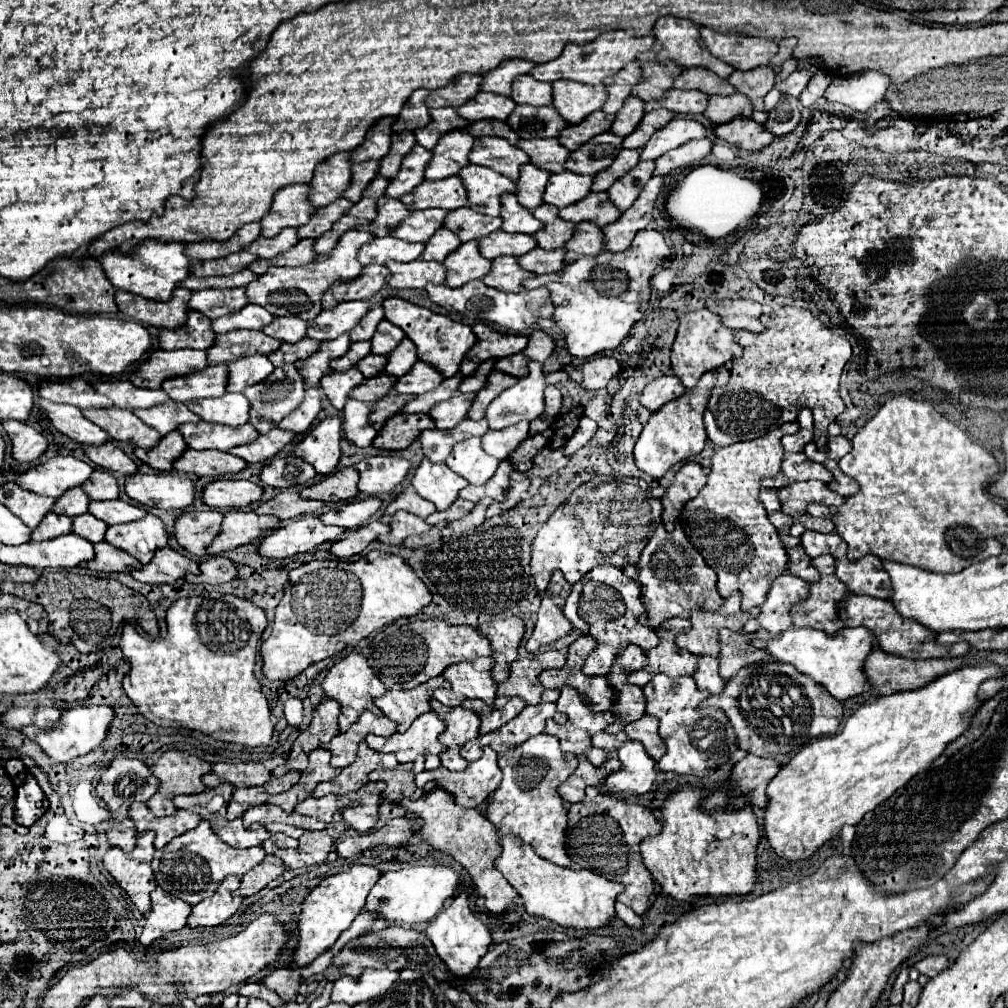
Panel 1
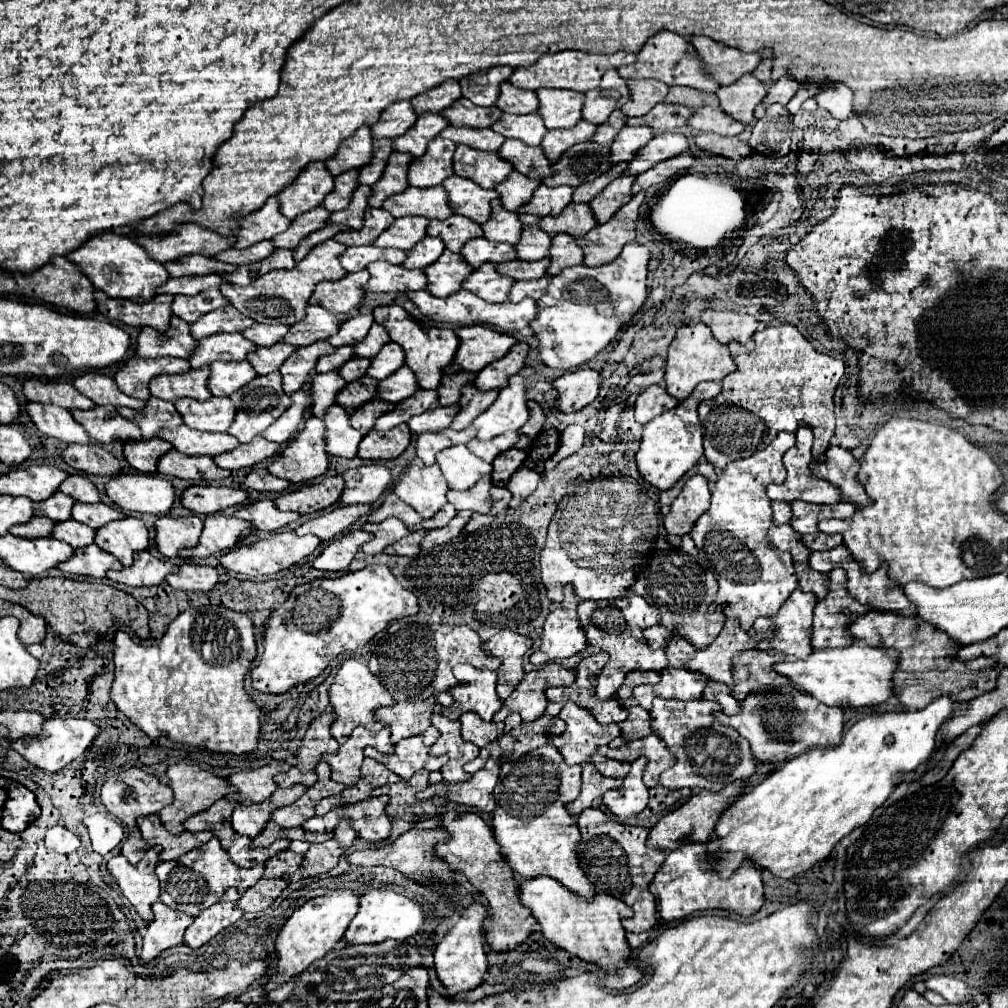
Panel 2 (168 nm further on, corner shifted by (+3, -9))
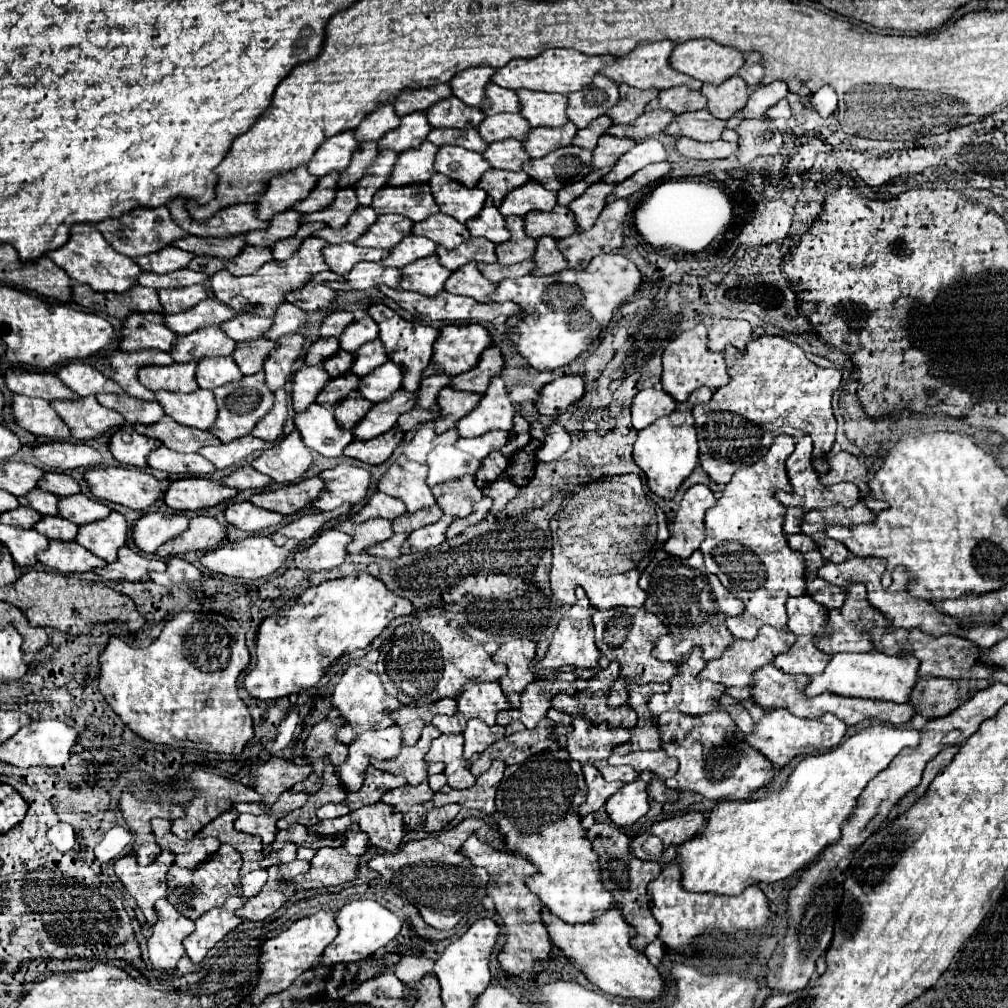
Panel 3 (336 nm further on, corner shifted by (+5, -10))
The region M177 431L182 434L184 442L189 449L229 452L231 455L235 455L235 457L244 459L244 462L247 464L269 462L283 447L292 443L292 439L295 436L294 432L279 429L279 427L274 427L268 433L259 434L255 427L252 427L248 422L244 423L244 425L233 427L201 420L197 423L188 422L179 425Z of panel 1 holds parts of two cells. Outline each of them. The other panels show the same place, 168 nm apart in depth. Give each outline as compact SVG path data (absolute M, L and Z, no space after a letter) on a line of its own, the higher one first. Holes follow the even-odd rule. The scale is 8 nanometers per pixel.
M209 421L184 423L177 427L189 449L230 452L237 445L252 443L259 437L250 423L240 426L219 425Z
M274 427L268 433L259 434L252 443L237 445L229 452L235 457L244 459L247 464L267 463L275 457L276 453L281 451L294 439L294 432Z

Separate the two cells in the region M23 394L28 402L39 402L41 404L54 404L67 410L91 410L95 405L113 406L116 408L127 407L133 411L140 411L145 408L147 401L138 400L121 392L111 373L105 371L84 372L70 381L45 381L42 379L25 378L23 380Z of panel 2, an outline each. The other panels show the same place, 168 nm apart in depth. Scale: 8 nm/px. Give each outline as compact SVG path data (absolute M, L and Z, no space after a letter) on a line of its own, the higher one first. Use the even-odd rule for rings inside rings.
M105 371L84 372L71 378L71 383L79 393L87 396L96 405L127 407L133 411L145 408L147 401L138 400L121 392L111 373Z
M25 378L23 394L28 402L54 404L67 410L91 410L95 403L87 396L79 393L70 381L45 381L42 379Z

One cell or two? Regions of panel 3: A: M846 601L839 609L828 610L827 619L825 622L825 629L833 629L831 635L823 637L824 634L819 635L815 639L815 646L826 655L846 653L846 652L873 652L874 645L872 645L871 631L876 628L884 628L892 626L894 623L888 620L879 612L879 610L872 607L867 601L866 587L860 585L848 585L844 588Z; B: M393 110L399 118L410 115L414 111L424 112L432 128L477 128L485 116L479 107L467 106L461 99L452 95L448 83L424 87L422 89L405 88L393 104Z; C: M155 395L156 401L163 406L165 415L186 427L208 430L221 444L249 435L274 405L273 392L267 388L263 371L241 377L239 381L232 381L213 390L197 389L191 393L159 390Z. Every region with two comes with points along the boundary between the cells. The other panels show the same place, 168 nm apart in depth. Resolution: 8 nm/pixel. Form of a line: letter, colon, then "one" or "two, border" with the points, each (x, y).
A: one
B: two, border (451, 94), (435, 102), (424, 112)
C: two, border (212, 390), (211, 392), (217, 404), (217, 416), (207, 429)

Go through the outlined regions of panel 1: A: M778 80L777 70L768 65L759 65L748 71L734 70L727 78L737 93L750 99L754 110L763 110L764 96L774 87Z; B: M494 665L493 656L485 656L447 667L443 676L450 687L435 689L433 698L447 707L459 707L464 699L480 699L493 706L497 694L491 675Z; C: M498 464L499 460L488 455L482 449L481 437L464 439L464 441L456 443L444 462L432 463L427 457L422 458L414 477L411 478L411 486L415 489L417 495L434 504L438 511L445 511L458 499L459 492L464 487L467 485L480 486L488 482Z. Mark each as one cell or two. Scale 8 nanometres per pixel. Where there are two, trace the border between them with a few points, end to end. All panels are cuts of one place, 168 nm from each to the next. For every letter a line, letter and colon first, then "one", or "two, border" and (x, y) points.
A: one
B: one
C: two, border (442, 462), (457, 472), (469, 484)

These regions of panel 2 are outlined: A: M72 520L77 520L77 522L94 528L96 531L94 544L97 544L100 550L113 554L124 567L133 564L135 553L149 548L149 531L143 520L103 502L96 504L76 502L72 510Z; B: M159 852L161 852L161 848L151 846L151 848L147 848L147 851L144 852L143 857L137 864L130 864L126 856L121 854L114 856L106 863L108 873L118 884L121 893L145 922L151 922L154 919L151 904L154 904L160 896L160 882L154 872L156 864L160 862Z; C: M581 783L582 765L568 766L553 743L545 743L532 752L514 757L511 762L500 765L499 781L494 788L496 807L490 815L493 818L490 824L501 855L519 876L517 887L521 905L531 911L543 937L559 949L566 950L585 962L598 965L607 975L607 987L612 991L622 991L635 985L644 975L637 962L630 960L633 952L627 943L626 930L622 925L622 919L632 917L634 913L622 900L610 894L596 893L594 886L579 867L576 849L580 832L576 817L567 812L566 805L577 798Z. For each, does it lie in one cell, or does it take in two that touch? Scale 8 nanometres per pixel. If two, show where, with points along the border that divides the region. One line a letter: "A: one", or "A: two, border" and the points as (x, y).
A: two, border (127, 514), (123, 519), (114, 519), (105, 523), (96, 531)
B: one
C: two, border (519, 878), (533, 878), (544, 874), (586, 897), (595, 892)

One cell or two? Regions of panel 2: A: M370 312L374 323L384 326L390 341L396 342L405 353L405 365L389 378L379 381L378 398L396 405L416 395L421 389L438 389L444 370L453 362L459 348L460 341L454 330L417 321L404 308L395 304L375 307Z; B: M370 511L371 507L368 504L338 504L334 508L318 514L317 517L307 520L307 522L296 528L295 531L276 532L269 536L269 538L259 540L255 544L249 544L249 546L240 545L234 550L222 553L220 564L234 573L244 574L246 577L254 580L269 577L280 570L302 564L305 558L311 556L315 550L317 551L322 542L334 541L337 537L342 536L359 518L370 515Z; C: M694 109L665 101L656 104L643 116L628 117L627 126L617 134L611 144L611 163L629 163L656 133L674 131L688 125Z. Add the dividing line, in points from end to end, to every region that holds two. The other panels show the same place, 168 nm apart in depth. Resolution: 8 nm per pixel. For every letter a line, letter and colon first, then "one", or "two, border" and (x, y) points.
A: two, border (405, 365), (412, 371), (421, 388)
B: two, border (293, 531), (298, 534), (313, 533), (322, 541)
C: two, border (627, 125), (642, 124), (651, 127), (656, 132)

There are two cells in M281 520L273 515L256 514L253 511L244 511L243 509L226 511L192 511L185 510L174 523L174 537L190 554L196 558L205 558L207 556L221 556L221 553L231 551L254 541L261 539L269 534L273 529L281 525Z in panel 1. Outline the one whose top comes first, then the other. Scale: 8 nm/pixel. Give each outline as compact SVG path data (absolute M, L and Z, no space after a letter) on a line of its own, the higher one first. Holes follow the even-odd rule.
M185 510L174 523L174 537L190 554L196 558L205 558L206 547L216 538L220 531L223 511L192 511Z
M243 509L223 511L220 531L216 538L206 547L207 556L221 556L221 553L231 551L269 534L281 525L281 520L273 515L256 514Z

